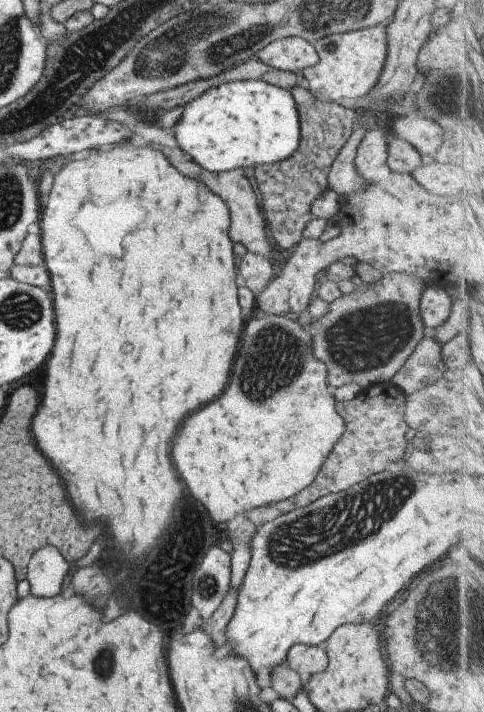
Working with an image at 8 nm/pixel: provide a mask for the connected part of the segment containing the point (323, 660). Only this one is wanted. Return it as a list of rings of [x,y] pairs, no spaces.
[[[294,644],[287,655],[286,664],[302,678],[323,672],[327,668],[328,658],[324,645]]]

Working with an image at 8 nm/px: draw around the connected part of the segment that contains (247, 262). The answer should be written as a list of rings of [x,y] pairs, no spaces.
[[[249,251],[244,256],[240,276],[244,278],[244,284],[254,293],[256,298],[272,281],[272,278],[275,278],[275,275],[276,272],[267,257]]]

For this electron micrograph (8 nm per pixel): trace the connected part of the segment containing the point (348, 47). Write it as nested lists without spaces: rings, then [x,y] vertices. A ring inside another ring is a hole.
[[[387,24],[322,37],[312,45],[318,54],[319,62],[314,67],[306,68],[300,73],[306,82],[305,87],[314,96],[316,93],[319,96],[326,95],[329,102],[341,103],[353,98],[364,98],[373,87],[377,86],[383,74],[389,50]]]

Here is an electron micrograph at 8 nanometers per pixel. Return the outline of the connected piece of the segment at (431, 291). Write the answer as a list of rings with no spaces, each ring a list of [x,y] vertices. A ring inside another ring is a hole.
[[[427,286],[419,301],[422,323],[428,332],[441,326],[451,314],[453,300],[450,289]]]

